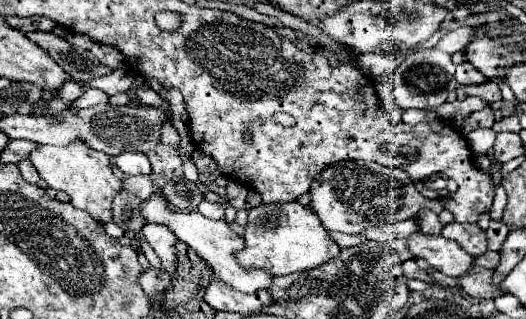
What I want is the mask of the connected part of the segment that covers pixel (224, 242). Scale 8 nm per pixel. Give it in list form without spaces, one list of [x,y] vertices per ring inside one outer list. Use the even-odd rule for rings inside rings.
[[[151,195],[151,199],[143,201],[143,217],[147,219],[147,223],[169,225],[171,231],[177,235],[177,239],[187,243],[195,253],[199,253],[199,257],[205,259],[211,265],[215,277],[225,281],[233,289],[243,291],[243,293],[253,293],[253,291],[271,287],[271,283],[273,283],[271,273],[261,271],[261,269],[245,269],[237,263],[235,255],[245,247],[245,241],[243,241],[243,237],[239,237],[237,233],[231,231],[231,227],[227,225],[225,219],[215,221],[215,219],[203,217],[201,213],[175,213],[175,211],[169,209],[169,203],[161,195]]]

